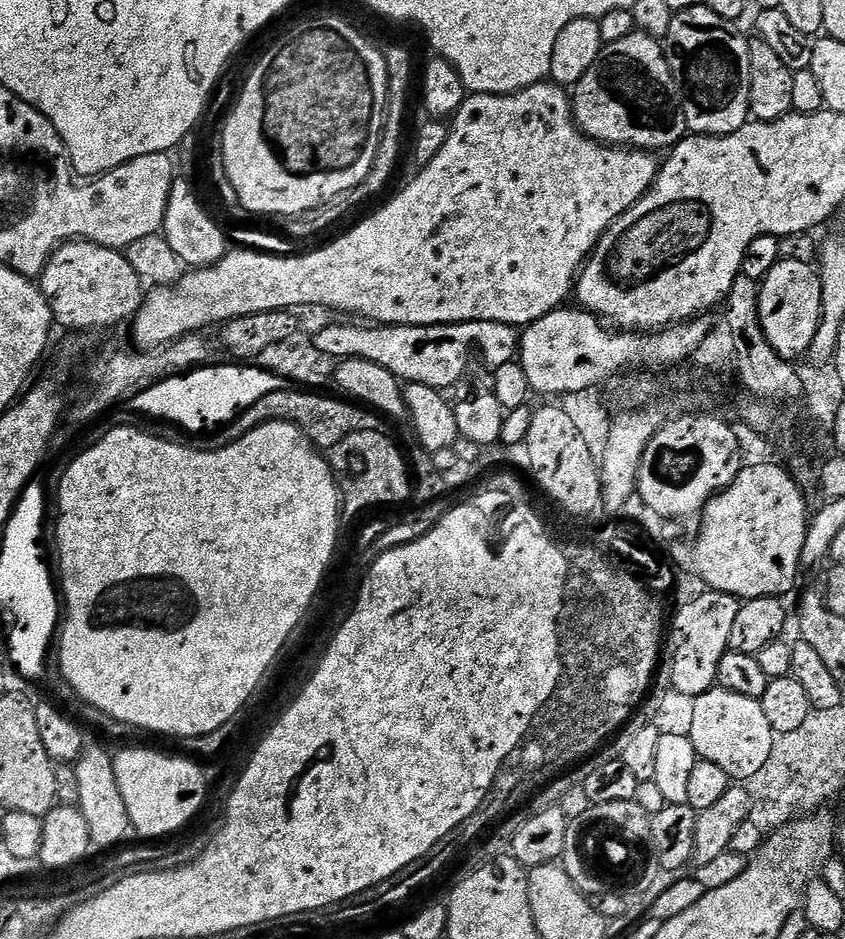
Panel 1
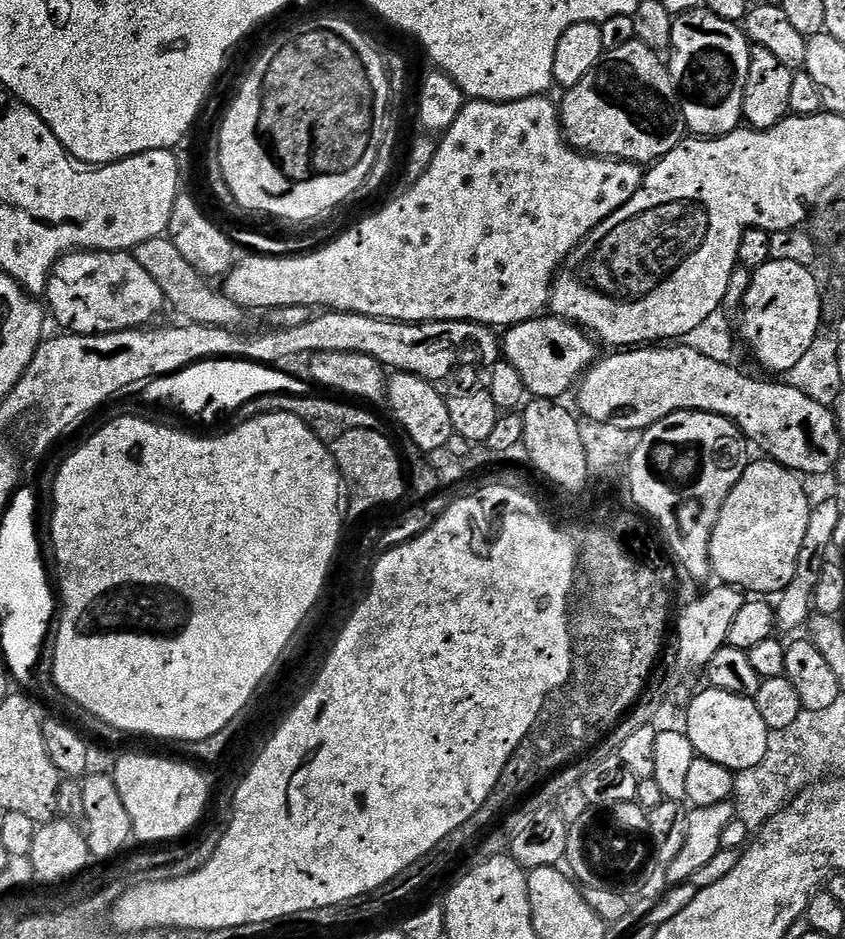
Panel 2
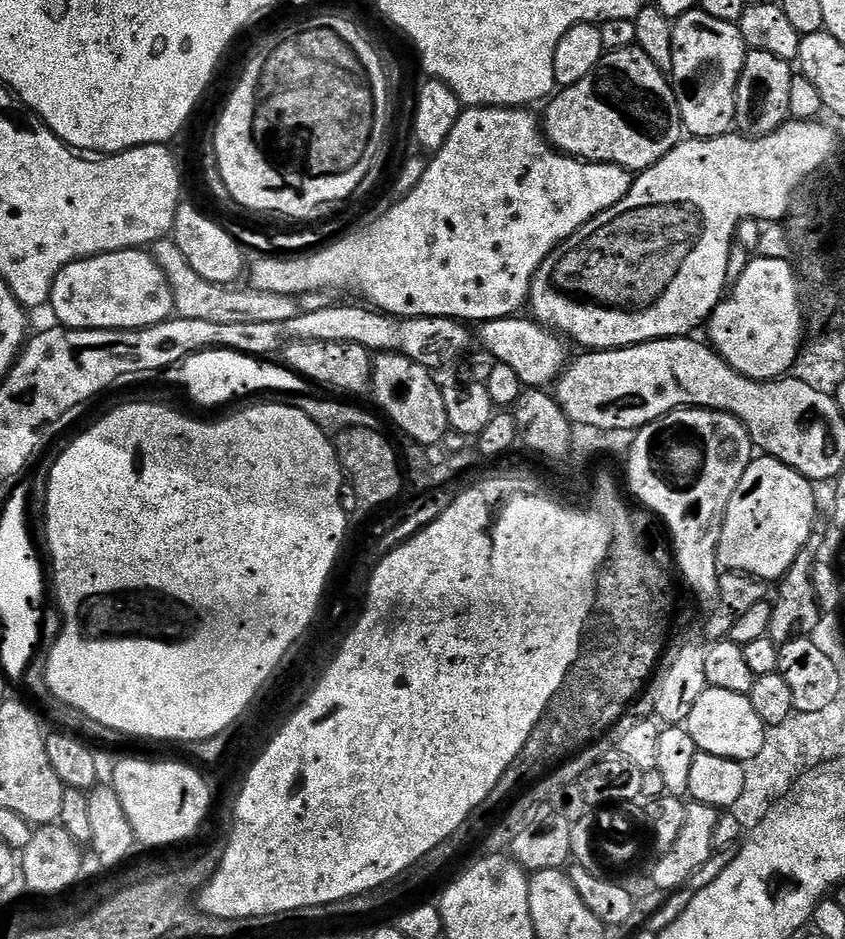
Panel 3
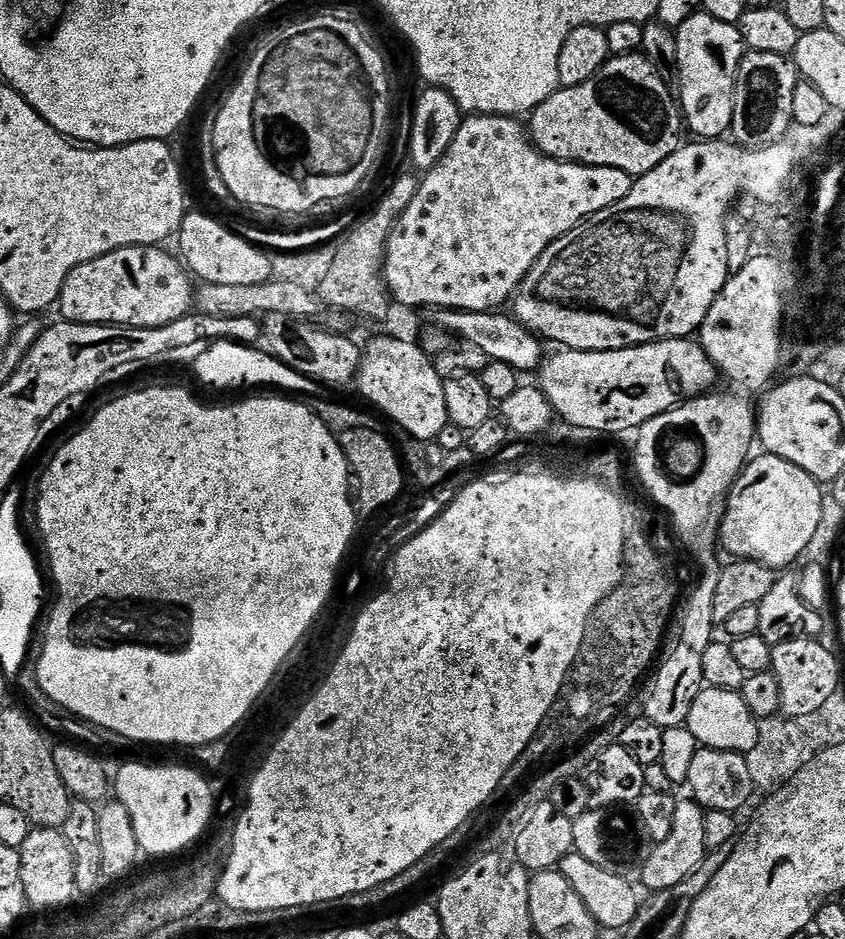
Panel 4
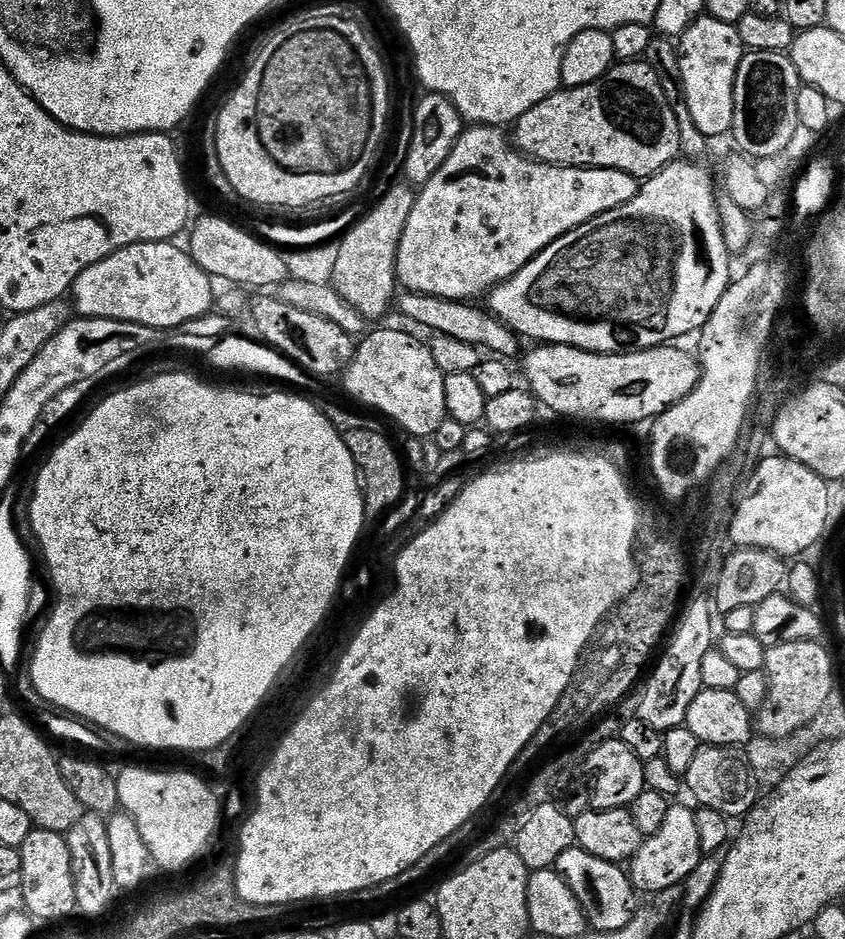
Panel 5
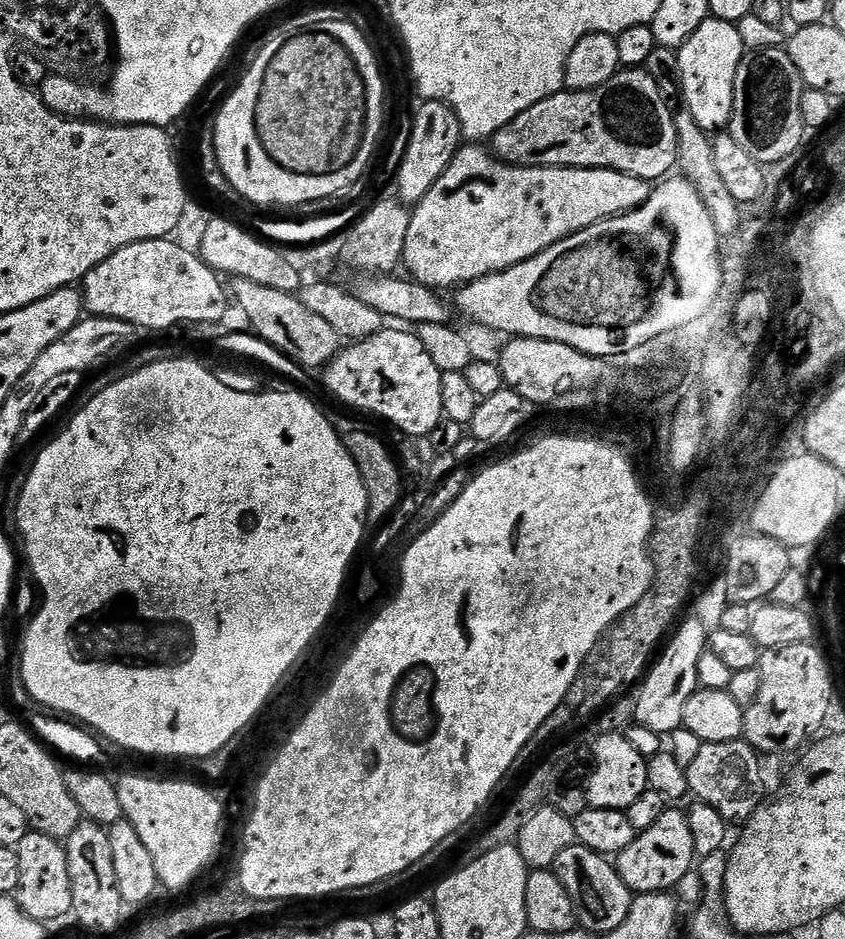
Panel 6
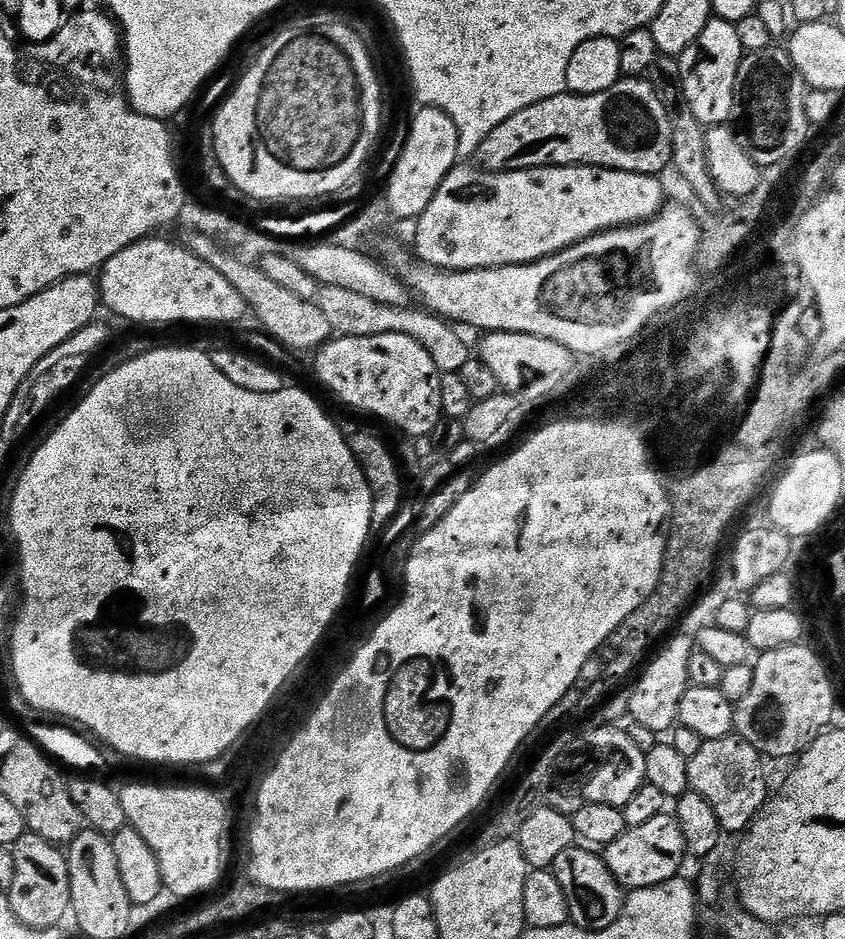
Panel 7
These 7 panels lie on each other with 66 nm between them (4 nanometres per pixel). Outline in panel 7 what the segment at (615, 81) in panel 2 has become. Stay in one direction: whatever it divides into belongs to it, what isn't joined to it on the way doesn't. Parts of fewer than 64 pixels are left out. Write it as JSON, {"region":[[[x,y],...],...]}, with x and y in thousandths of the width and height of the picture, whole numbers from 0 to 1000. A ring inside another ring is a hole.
{"region":[[[736,83],[730,89],[722,92],[722,96],[712,96],[712,100],[698,100],[697,102],[669,100],[656,104],[646,104],[646,109],[637,109],[632,113],[622,113],[622,117],[613,117],[613,121],[599,126],[599,130],[594,130],[594,134],[585,134],[585,138],[580,138],[578,146],[566,155],[562,169],[569,180],[580,183],[612,183],[613,181],[627,181],[628,179],[679,179],[690,177],[692,179],[725,179],[727,181],[749,183],[761,187],[776,187],[781,185],[786,178],[789,180],[795,173],[793,126],[788,121],[788,113],[783,113],[774,92],[766,83]]]}

